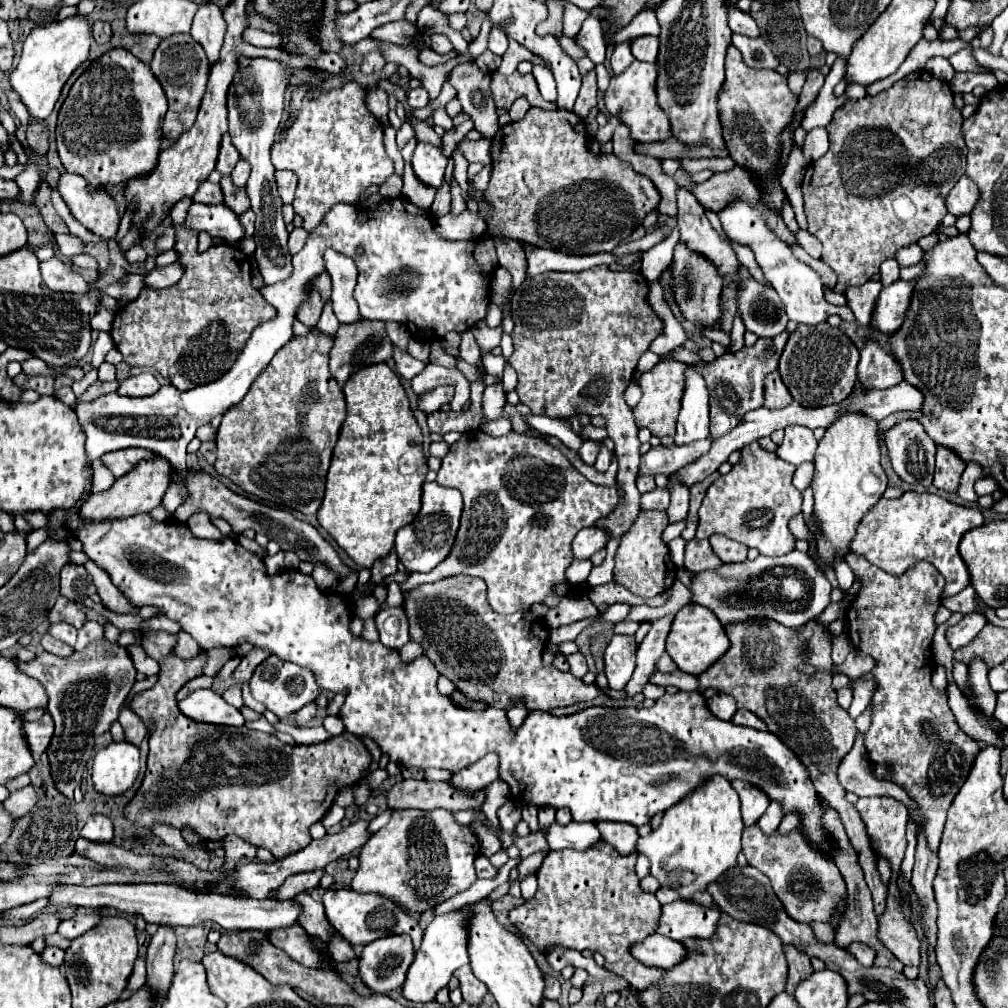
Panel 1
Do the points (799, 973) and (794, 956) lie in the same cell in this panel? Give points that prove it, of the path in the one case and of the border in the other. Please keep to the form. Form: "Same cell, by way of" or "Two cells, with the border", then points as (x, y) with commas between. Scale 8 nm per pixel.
Same cell, by way of (798, 965)

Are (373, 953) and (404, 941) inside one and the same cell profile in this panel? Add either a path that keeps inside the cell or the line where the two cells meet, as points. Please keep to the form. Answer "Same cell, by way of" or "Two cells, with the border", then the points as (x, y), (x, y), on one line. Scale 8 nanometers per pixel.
Same cell, by way of (386, 944)

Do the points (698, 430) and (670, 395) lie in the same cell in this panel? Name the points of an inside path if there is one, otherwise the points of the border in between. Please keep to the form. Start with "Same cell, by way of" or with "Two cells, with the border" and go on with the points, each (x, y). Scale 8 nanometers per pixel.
Two cells, with the border (674, 437), (677, 428), (677, 417), (679, 416), (681, 410), (681, 397), (683, 397), (685, 390), (685, 369), (688, 369), (690, 366)

